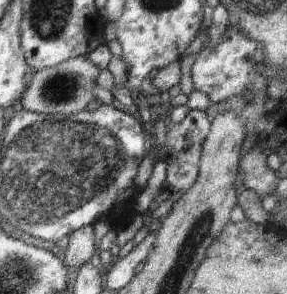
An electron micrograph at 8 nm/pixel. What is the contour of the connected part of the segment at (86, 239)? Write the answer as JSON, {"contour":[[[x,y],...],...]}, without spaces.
{"contour":[[[94,224],[76,230],[69,237],[65,262],[70,270],[78,271],[86,263],[95,262],[98,254]]]}

